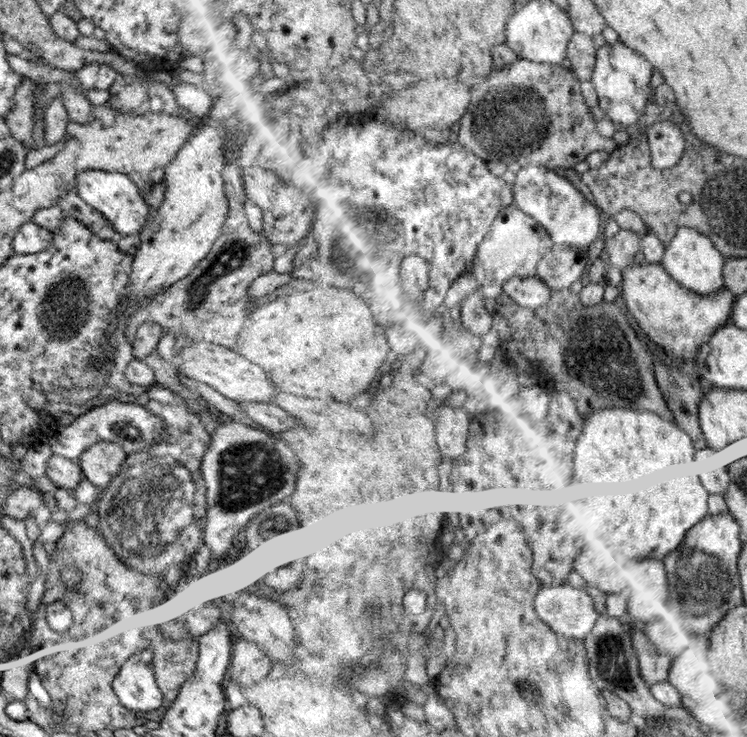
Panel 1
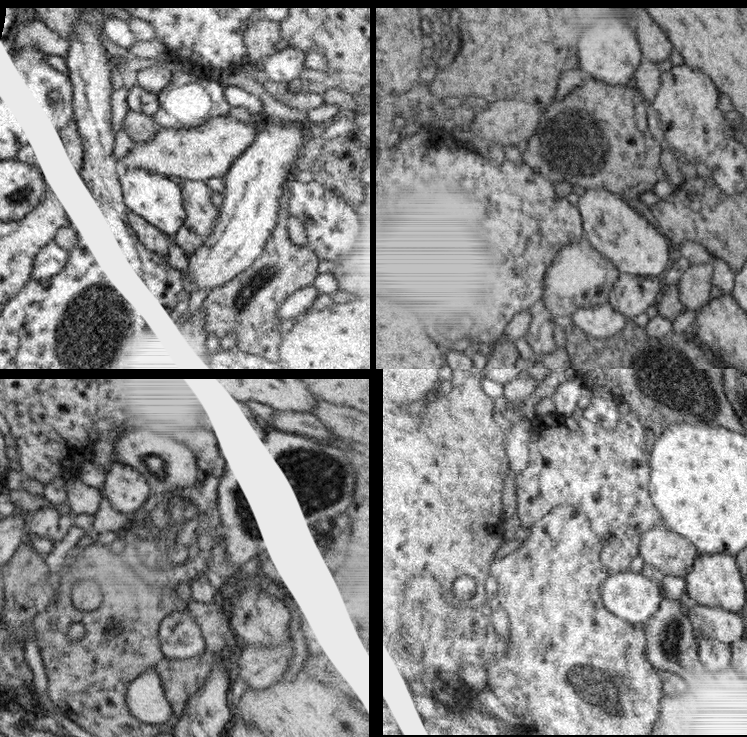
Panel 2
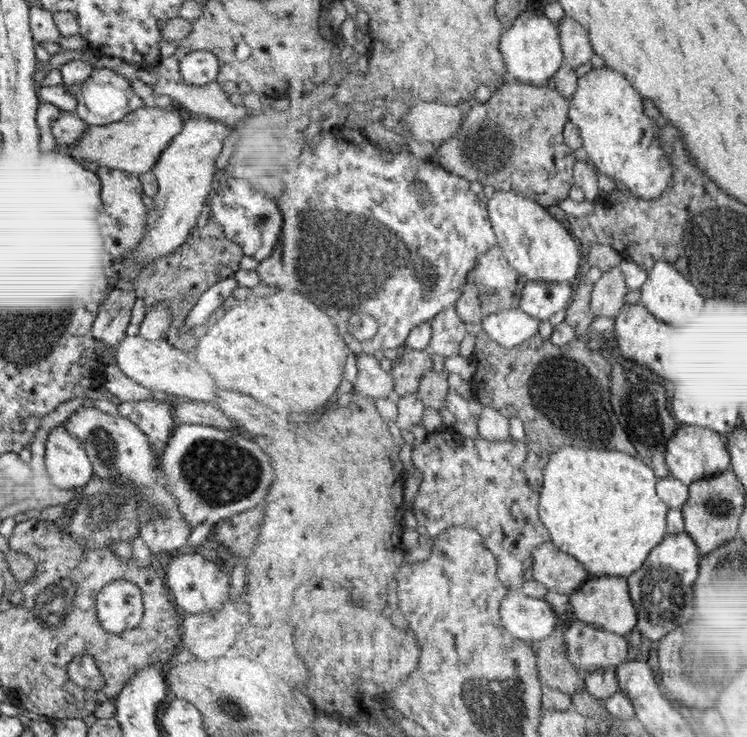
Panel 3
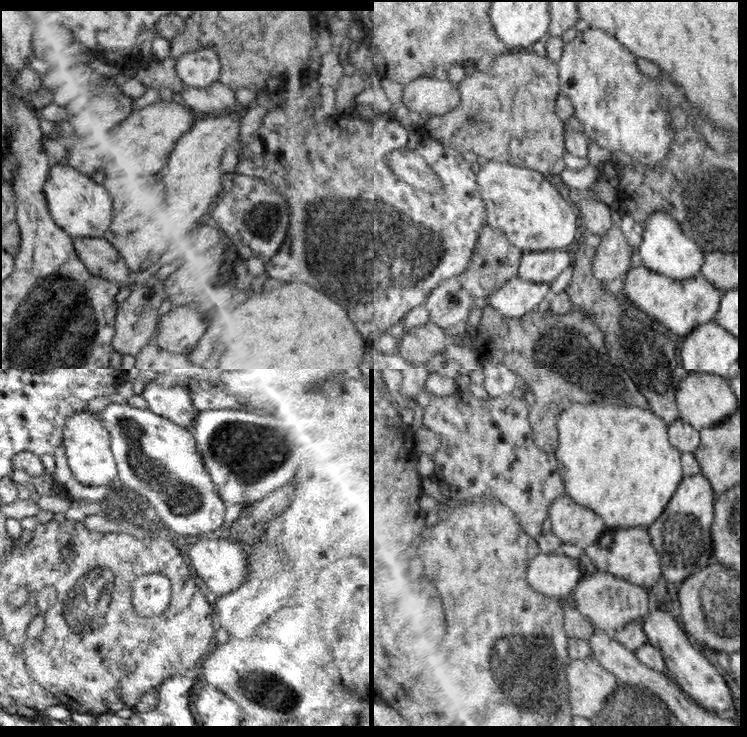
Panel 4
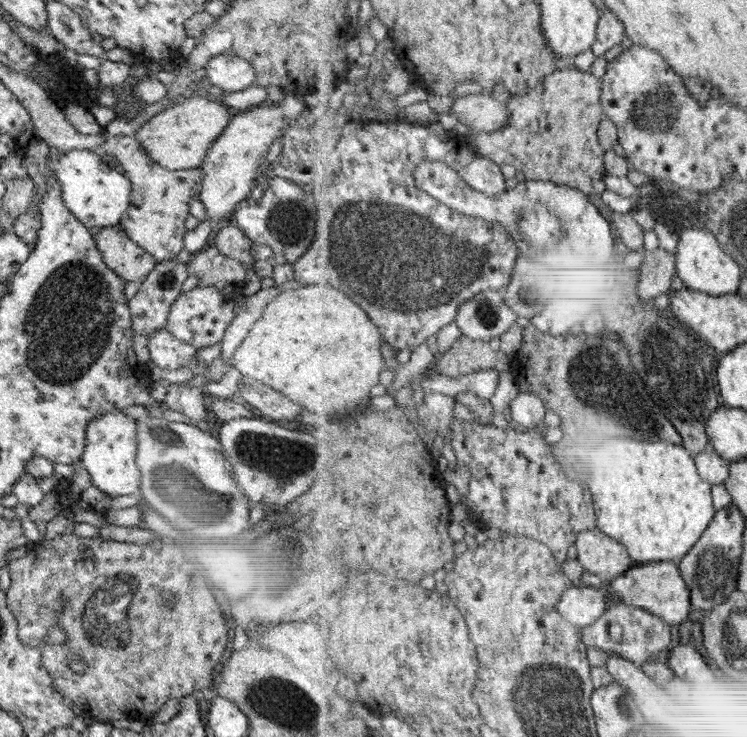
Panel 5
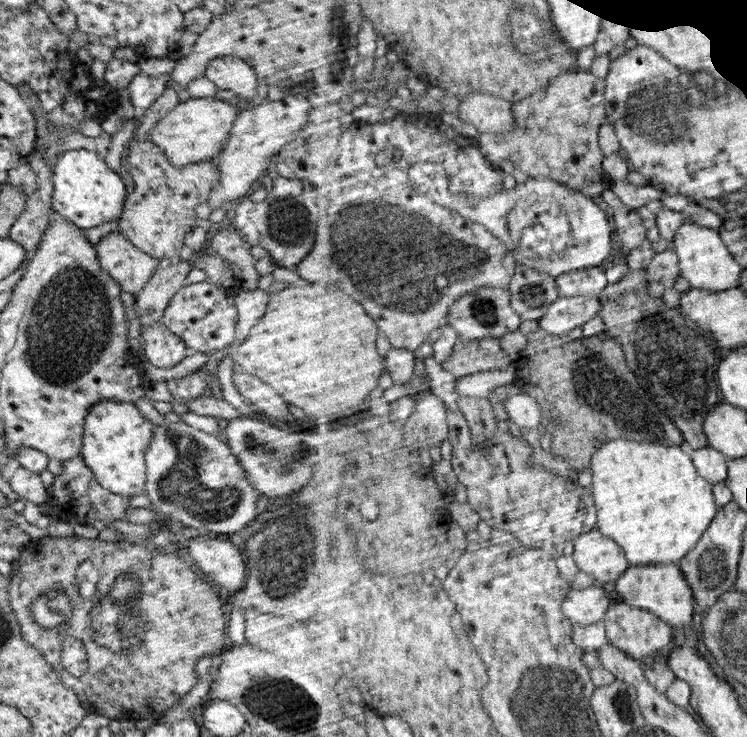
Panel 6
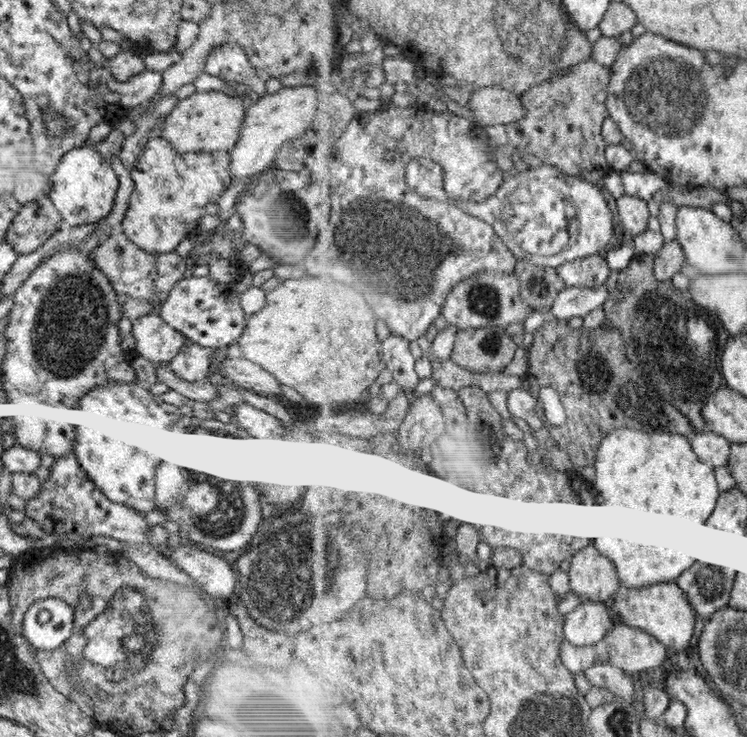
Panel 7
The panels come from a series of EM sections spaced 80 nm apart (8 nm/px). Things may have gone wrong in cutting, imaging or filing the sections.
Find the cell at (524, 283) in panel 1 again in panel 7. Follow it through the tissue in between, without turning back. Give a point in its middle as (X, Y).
(573, 302)

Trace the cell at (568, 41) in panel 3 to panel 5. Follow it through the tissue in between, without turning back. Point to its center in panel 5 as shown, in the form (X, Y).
(612, 31)

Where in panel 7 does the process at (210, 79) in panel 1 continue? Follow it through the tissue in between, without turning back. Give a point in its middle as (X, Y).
(227, 62)

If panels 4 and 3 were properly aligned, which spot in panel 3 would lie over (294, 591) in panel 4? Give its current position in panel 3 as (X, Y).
(264, 608)

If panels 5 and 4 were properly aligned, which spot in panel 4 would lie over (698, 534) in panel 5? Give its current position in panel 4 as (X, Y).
(670, 501)

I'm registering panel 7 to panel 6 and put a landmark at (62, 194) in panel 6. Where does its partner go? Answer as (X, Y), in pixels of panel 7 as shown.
(62, 191)

